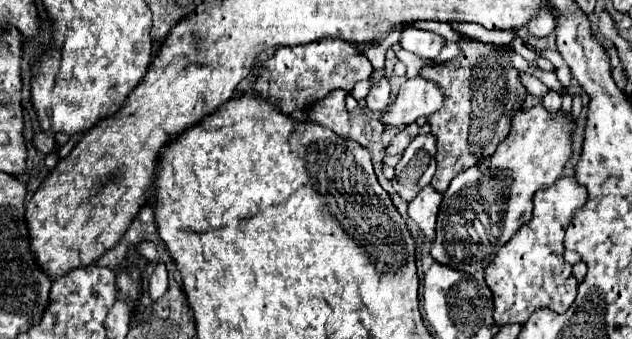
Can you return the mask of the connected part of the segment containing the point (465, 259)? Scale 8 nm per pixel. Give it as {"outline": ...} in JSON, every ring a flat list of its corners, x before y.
{"outline":[[537,103,531,109,519,109,511,121,509,135,495,149,495,153,491,157,485,157,485,161,469,167,461,175,457,175,451,181,449,189,443,193,443,203,437,219,437,235,431,249,435,261,465,273,475,273,479,269,485,269,495,259,497,251,513,237,513,233,531,219,535,191,553,185,561,177,565,165,571,159,573,133,575,133,575,119,571,117,571,113,565,111,549,113,543,107,543,103]]}

